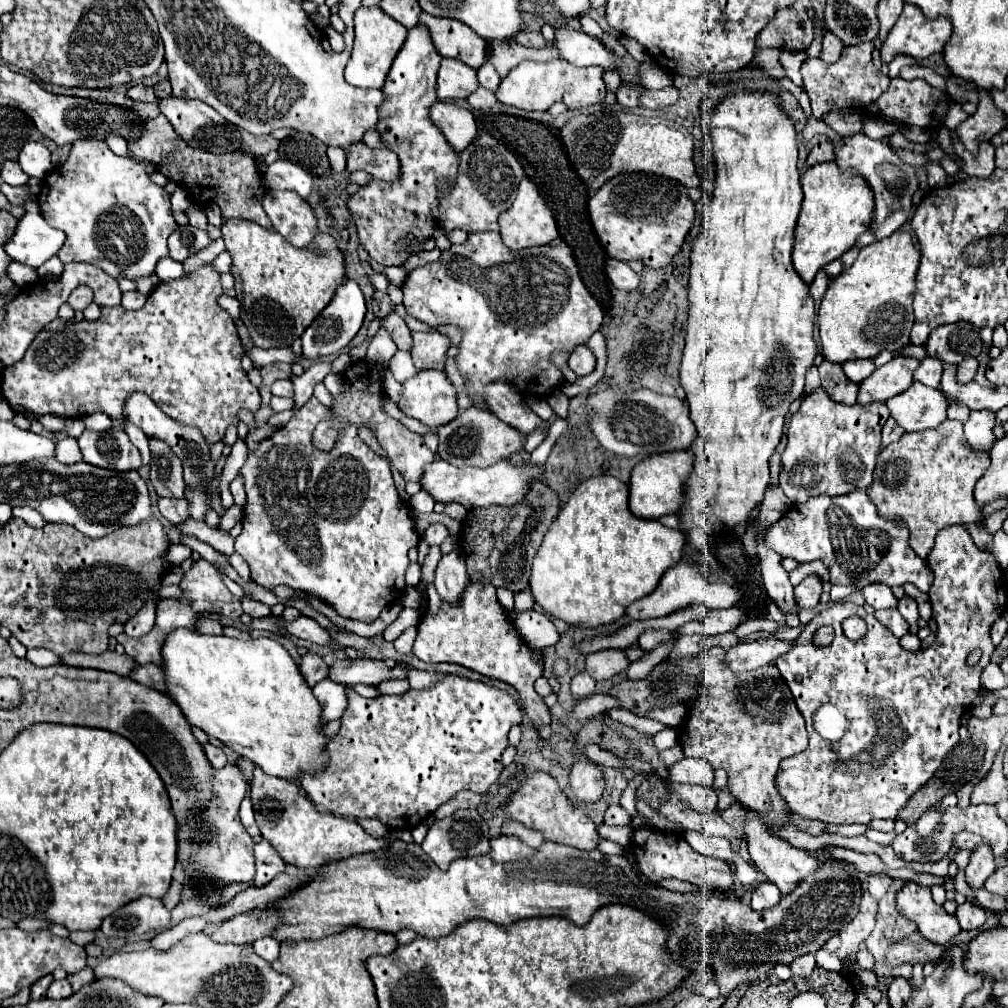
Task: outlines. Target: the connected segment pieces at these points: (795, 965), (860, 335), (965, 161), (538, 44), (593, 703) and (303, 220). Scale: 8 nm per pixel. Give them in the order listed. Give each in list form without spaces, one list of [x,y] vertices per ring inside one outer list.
[[[806,954],[806,956],[802,956],[802,958],[796,958],[796,960],[790,964],[790,970],[792,970],[792,974],[796,974],[796,976],[808,976],[814,968],[816,968],[816,960],[814,960],[812,954]]]
[[[894,232],[886,240],[864,246],[856,262],[842,272],[826,290],[820,310],[818,310],[818,328],[822,340],[822,354],[830,362],[846,362],[852,358],[874,358],[882,350],[898,350],[910,344],[910,328],[914,322],[912,298],[916,288],[916,272],[920,266],[920,250],[908,232]]]
[[[958,138],[952,140],[952,146],[954,146],[954,152],[962,158],[962,172],[966,172],[968,176],[986,178],[990,176],[990,172],[994,172],[994,150],[996,148],[992,146],[992,142],[980,142],[976,154],[966,150]]]
[[[520,32],[520,36],[514,36],[514,40],[528,48],[544,48],[548,44],[540,32]]]
[[[592,694],[584,700],[578,700],[572,714],[574,714],[574,718],[584,720],[584,718],[590,718],[596,714],[604,714],[606,710],[612,710],[612,708],[622,708],[620,700],[616,700],[610,694]]]
[[[268,190],[262,198],[264,212],[272,220],[272,228],[290,244],[306,248],[316,236],[316,216],[306,200],[288,190]]]

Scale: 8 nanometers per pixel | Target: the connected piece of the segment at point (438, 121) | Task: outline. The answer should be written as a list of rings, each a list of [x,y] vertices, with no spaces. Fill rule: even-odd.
[[[436,102],[430,108],[430,120],[456,152],[462,152],[462,148],[476,136],[476,120],[472,112],[454,102]]]

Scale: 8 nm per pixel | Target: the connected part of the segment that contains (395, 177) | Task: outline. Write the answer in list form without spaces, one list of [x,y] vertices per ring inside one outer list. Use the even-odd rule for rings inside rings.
[[[364,142],[362,144],[352,144],[346,148],[348,154],[348,170],[366,170],[374,178],[380,178],[384,182],[398,182],[400,180],[400,160],[398,156],[384,148],[384,150],[372,150]]]

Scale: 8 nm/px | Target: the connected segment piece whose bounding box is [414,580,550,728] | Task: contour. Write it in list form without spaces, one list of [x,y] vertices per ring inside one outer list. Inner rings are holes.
[[[468,580],[466,590],[462,592],[456,606],[442,600],[436,614],[426,612],[418,624],[414,654],[424,662],[462,664],[482,676],[514,686],[520,694],[524,712],[534,727],[550,724],[550,710],[542,702],[542,696],[538,696],[534,690],[534,680],[542,676],[544,662],[542,658],[536,658],[530,646],[522,640],[514,622],[508,618],[508,612],[500,606],[496,588],[492,584]]]

